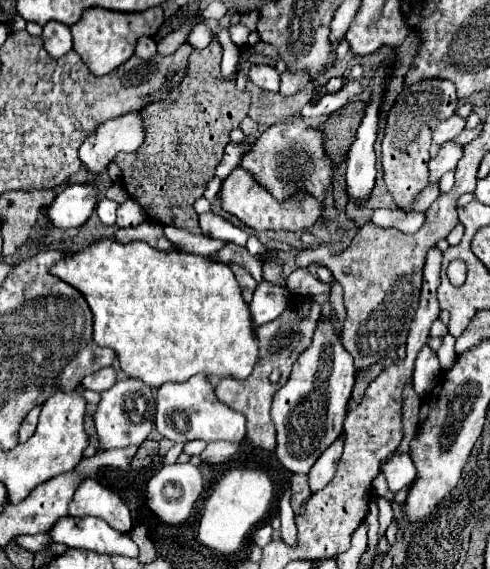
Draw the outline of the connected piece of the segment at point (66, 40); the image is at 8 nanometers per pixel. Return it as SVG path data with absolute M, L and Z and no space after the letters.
M48 22L48 24L44 26L42 40L44 40L44 46L46 46L46 50L48 50L48 54L50 54L52 58L60 58L60 56L64 56L66 52L72 50L70 28L64 26L64 24Z

